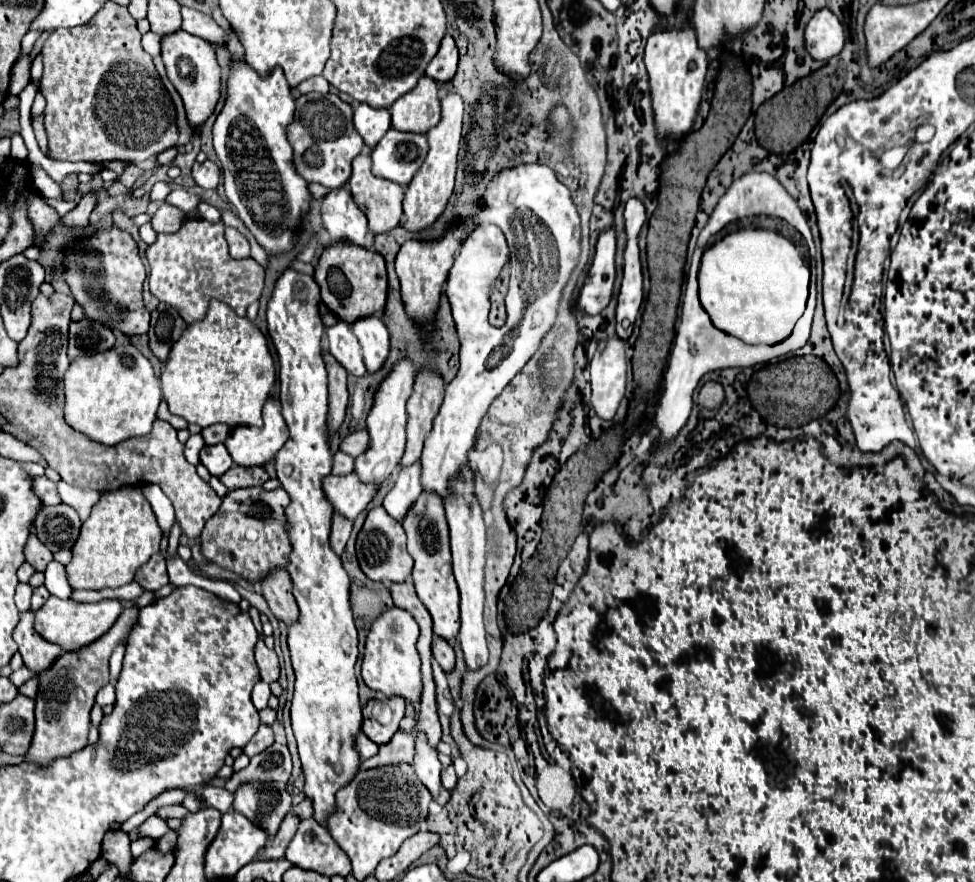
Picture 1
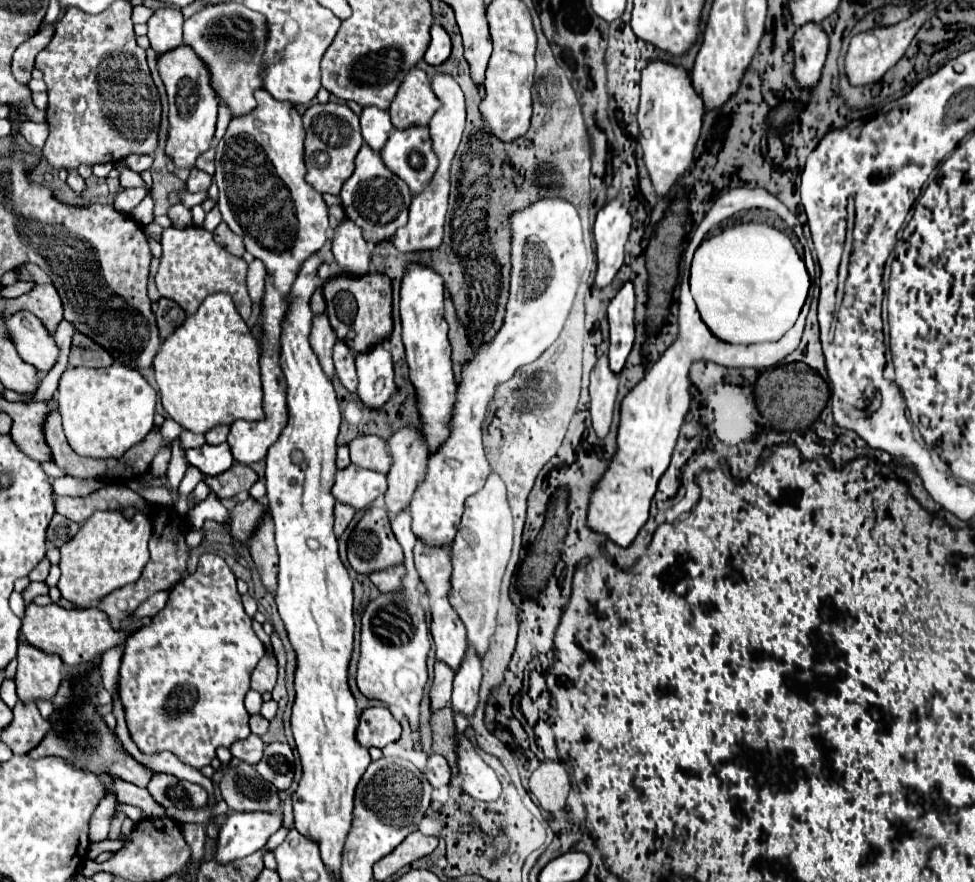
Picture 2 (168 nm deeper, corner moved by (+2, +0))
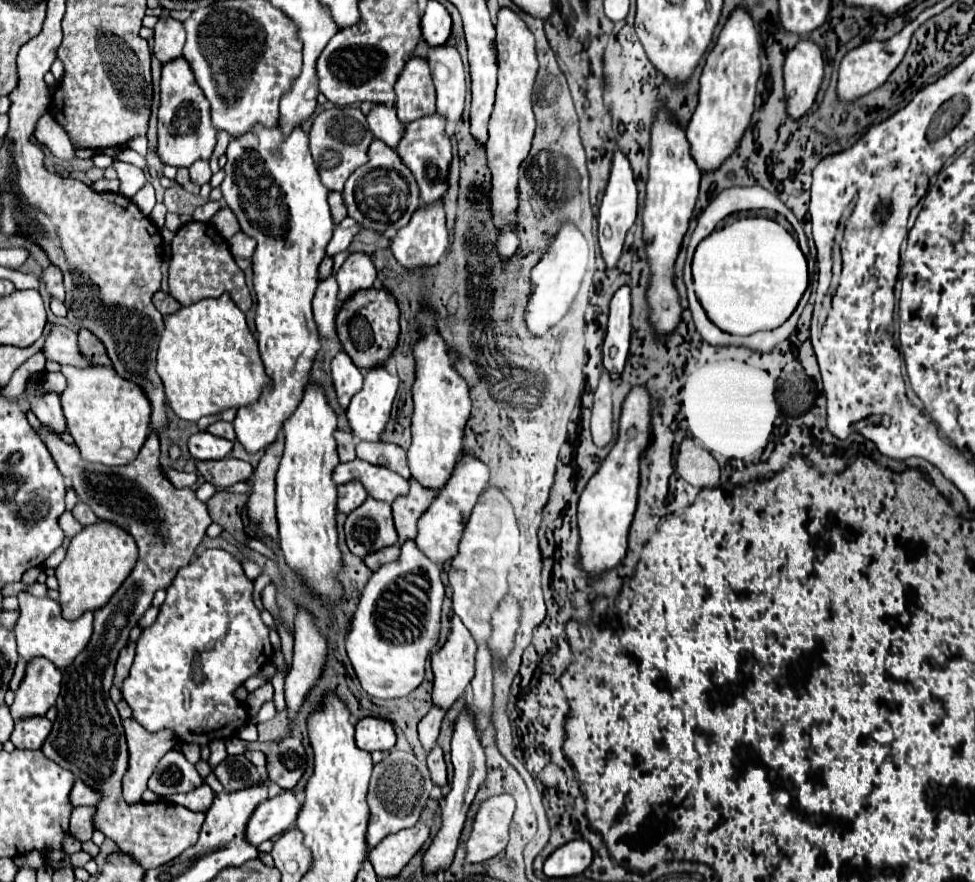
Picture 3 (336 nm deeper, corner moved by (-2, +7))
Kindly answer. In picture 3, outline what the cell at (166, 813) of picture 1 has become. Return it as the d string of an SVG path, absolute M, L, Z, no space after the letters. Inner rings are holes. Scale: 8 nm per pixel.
M79 778L75 780L75 784L71 788L71 794L69 794L69 800L71 800L73 808L77 808L77 806L95 806L97 798L99 798L99 794L95 790L89 790L89 786L85 786Z

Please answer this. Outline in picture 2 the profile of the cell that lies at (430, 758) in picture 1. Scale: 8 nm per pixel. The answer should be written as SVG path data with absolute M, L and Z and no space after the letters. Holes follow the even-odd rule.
M405 507L401 509L397 515L391 517L391 527L393 533L397 537L397 541L401 543L403 551L405 551L405 567L407 567L407 575L405 575L405 583L407 583L407 591L405 593L389 593L389 595L379 595L377 599L373 599L365 613L363 613L363 627L361 627L361 657L357 663L357 687L359 691L369 697L369 699L379 699L383 701L387 707L397 707L405 713L405 717L409 719L411 725L411 735L413 735L413 749L417 753L423 753L421 747L421 733L419 733L419 713L421 713L421 699L423 699L423 689L427 683L427 655L431 649L429 643L429 627L425 621L425 611L419 603L421 599L421 591L419 591L419 577L417 571L413 567L413 545L415 545L415 535L411 529L411 509Z

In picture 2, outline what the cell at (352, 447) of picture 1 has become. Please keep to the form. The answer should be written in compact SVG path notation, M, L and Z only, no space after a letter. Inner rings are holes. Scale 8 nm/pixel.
M363 435L349 443L349 451L353 465L373 469L379 473L389 471L389 449L385 439L375 435Z

